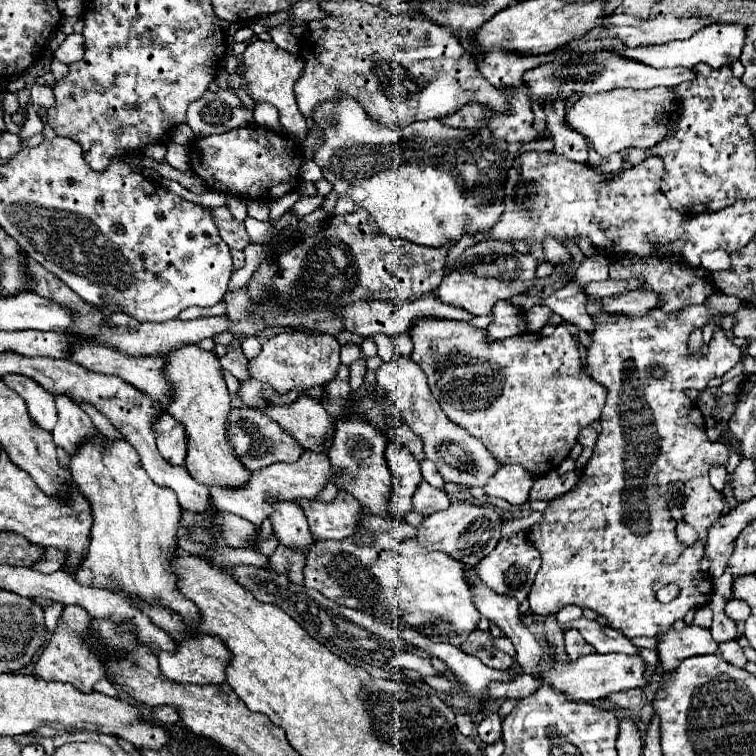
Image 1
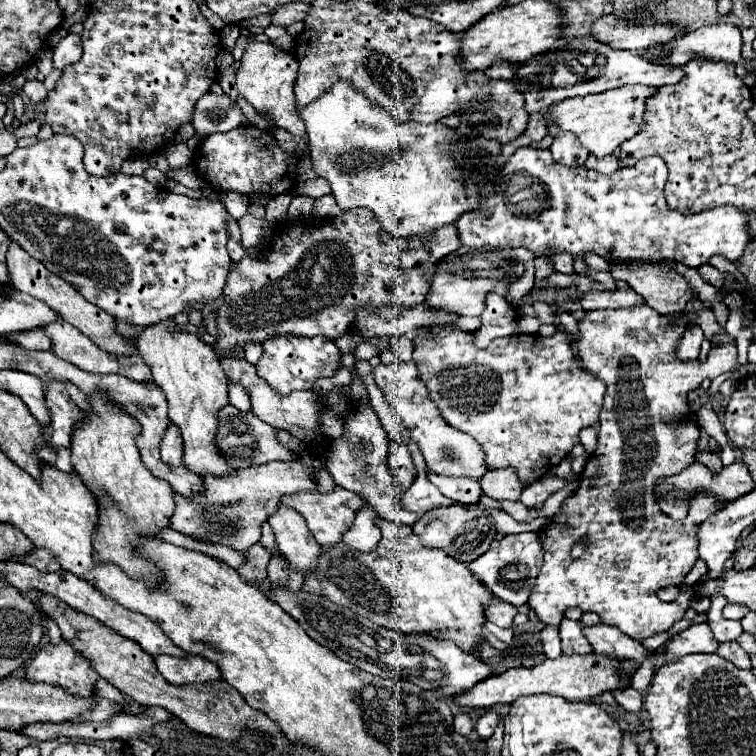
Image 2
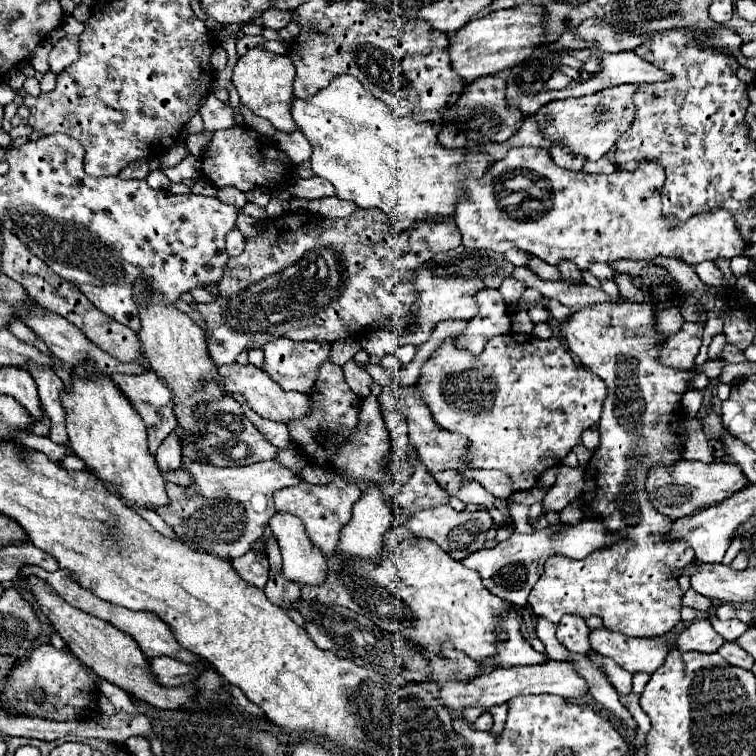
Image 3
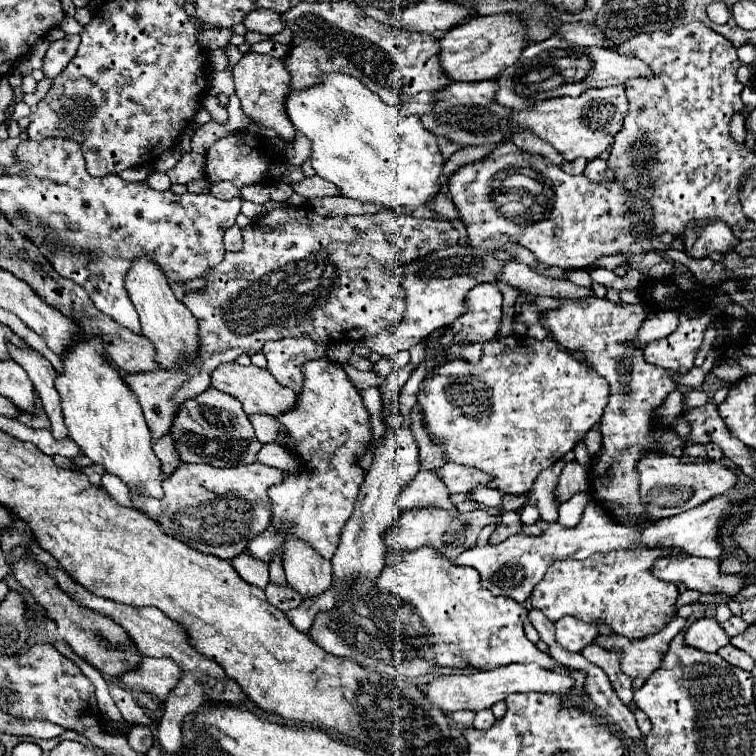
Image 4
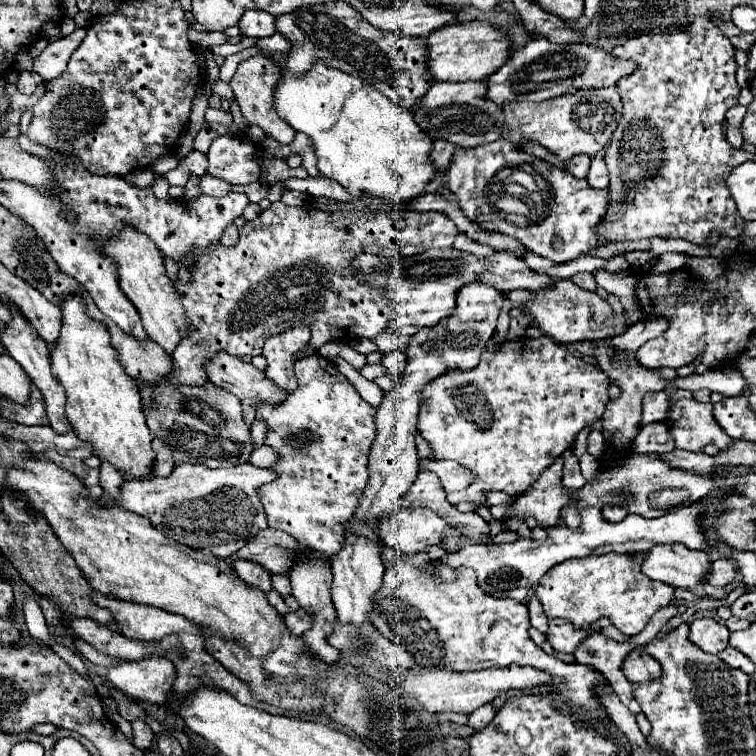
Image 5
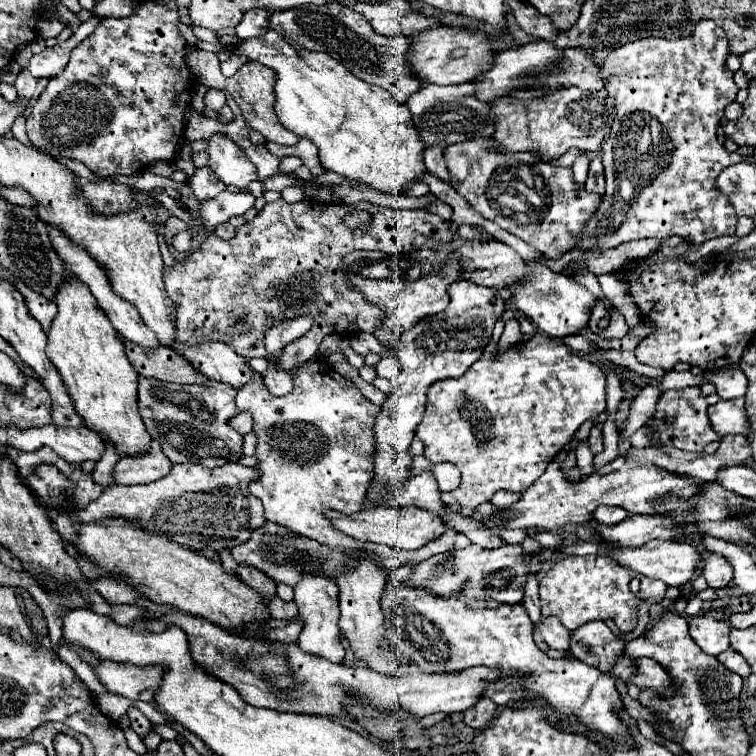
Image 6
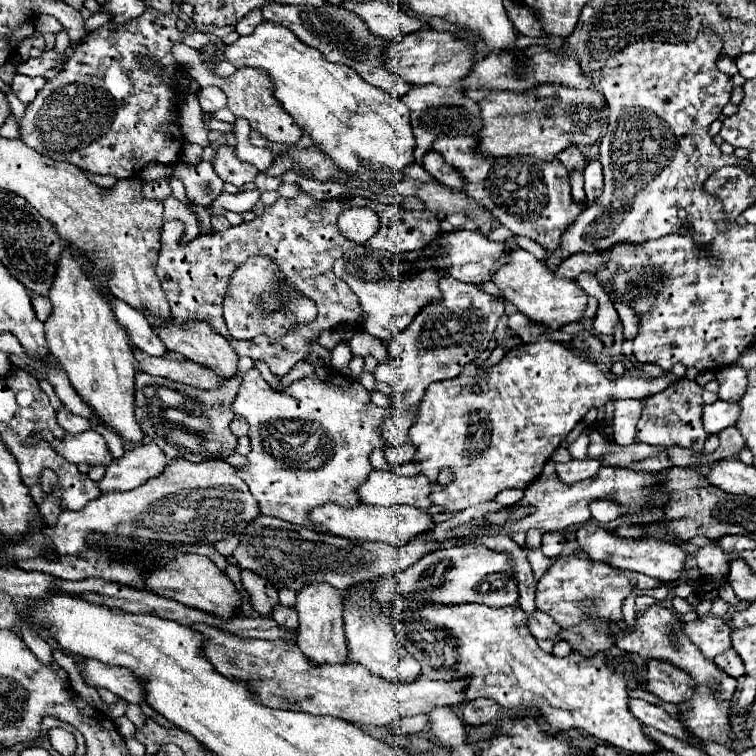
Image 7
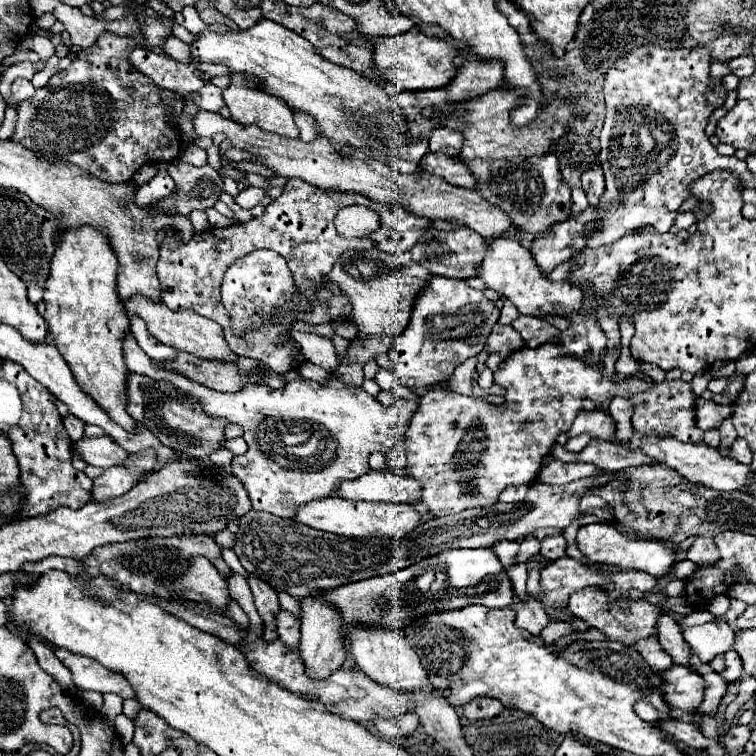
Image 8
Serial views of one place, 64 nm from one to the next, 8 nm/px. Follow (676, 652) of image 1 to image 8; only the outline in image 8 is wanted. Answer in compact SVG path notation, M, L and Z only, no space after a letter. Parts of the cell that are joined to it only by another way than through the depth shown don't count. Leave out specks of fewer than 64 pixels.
M722 620L686 628L682 634L694 654L704 662L710 662L714 656L734 648L734 630Z

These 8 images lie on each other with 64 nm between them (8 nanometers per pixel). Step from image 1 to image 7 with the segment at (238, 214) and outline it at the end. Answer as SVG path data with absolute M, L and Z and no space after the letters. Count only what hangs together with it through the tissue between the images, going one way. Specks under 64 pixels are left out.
M180 162L172 168L172 178L184 184L190 204L202 208L210 208L212 202L222 194L224 186L224 182L220 180L220 176L216 176L210 162L200 162L198 166Z

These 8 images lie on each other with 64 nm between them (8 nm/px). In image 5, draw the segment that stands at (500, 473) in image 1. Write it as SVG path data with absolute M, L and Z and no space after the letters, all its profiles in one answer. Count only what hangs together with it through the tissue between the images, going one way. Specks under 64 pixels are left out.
M420 460L420 470L432 470L438 474L444 492L456 492L456 490L464 490L470 482L472 482L472 474L462 468L456 462L446 462L446 460Z

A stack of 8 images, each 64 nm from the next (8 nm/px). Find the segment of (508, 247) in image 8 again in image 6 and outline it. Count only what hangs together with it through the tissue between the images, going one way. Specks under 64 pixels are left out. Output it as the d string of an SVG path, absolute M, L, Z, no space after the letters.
M528 262L528 274L524 274L524 278L516 280L508 288L512 292L510 302L552 338L570 336L576 334L582 326L588 326L590 312L596 304L596 296L580 286L572 276L556 274L542 262Z

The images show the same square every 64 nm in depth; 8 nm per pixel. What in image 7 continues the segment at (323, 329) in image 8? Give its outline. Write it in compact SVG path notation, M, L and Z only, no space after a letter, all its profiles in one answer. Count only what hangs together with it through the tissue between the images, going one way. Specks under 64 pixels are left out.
M322 330L320 334L318 334L318 340L320 340L320 344L322 346L328 346L330 350L336 346L336 342L340 342L342 338L338 336L338 332L336 330Z

